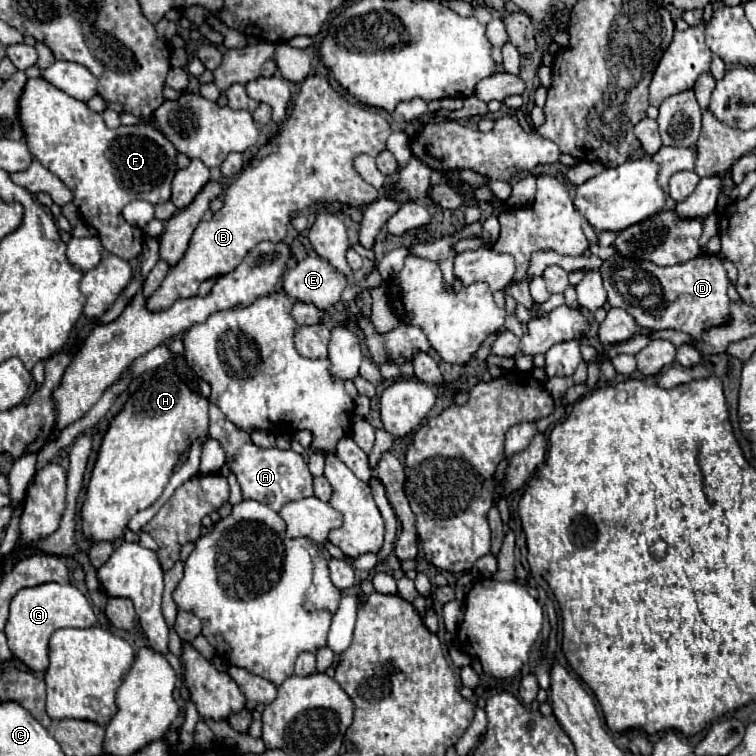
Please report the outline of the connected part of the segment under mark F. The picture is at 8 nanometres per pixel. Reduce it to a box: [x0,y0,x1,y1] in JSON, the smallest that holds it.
[18,77,178,261]

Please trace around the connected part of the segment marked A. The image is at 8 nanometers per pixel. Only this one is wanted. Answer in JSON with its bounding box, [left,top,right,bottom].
[208,405,312,511]

